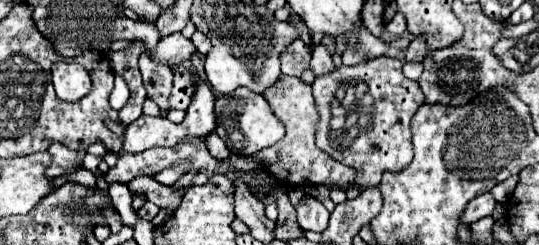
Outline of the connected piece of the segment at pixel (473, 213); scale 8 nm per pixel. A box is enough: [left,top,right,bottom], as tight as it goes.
[461,192,497,224]

